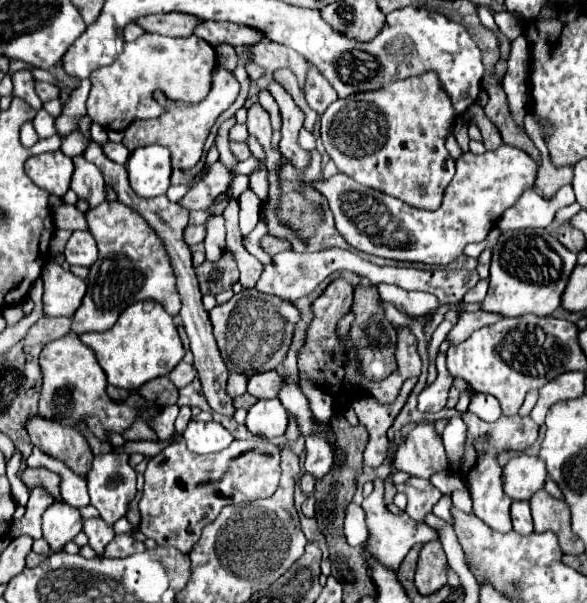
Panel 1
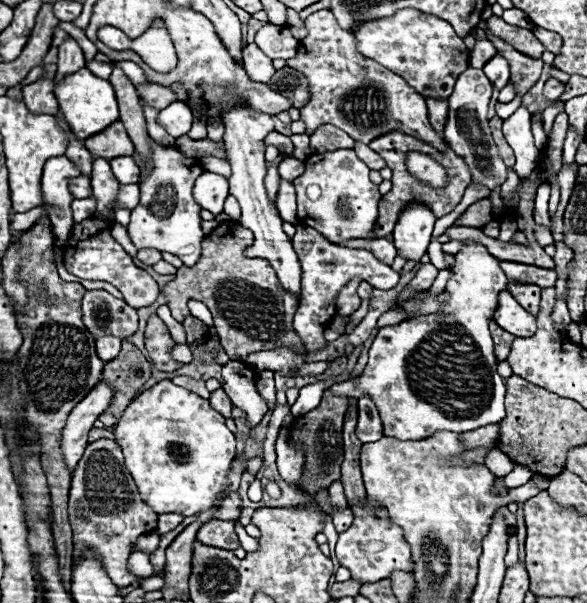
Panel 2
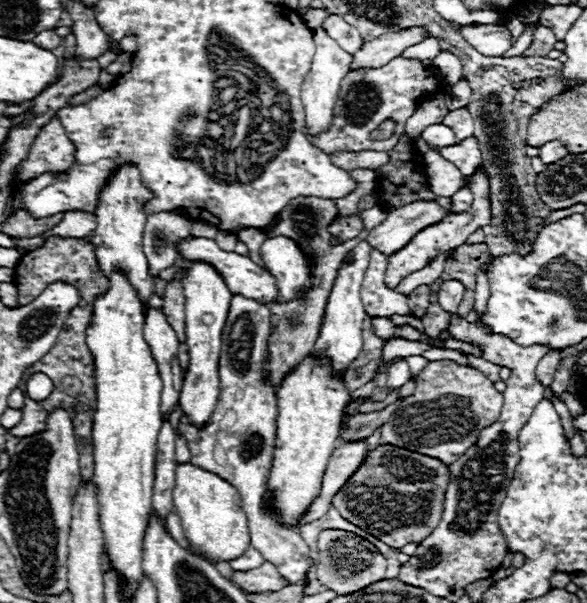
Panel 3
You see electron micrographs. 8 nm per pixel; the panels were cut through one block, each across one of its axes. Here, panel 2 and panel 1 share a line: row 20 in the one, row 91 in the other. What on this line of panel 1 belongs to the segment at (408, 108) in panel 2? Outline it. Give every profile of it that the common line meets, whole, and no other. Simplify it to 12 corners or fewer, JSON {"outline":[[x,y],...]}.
{"outline":[[310,64],[304,82],[306,98],[316,100],[324,112],[336,100],[336,92],[318,68]]}

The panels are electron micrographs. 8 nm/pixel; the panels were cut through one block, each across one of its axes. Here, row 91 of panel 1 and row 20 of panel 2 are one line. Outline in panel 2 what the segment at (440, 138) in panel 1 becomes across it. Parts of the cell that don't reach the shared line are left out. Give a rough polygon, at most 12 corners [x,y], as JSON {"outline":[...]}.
{"outline":[[400,10],[358,52],[424,98],[448,98],[470,50],[446,20]]}

